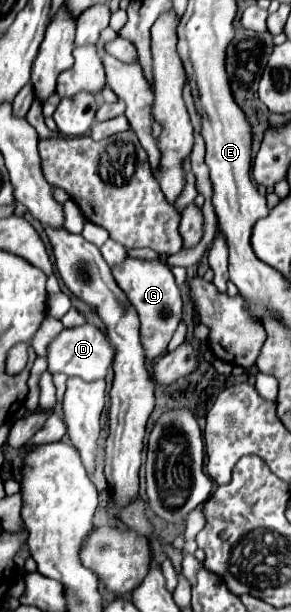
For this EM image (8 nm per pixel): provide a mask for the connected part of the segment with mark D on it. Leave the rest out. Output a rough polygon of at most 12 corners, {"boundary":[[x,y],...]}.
{"boundary":[[95,325],[49,343],[49,371],[105,379],[115,347]]}

